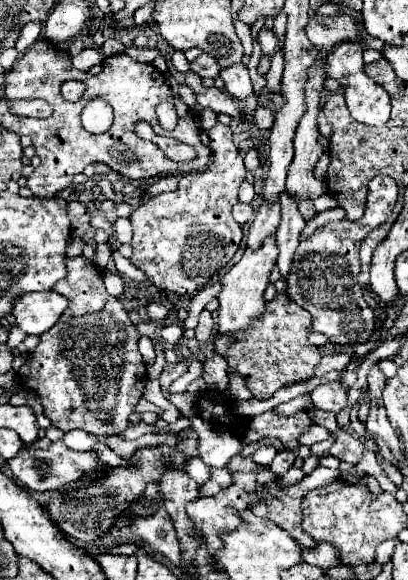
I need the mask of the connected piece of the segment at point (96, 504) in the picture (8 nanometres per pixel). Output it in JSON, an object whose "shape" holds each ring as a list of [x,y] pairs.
{"shape":[[[186,429],[182,433],[182,441],[178,443],[176,451],[172,447],[166,445],[156,445],[156,447],[144,447],[140,449],[132,461],[138,461],[140,467],[138,469],[108,469],[106,479],[102,483],[90,485],[88,489],[78,489],[72,493],[64,493],[64,495],[52,495],[50,503],[48,503],[48,513],[50,519],[54,519],[54,523],[60,527],[60,531],[64,531],[66,535],[78,539],[78,541],[86,541],[92,543],[96,541],[104,531],[108,531],[108,527],[114,523],[114,519],[132,503],[136,501],[140,495],[144,495],[144,489],[150,481],[158,481],[160,475],[160,459],[170,459],[170,463],[182,467],[184,459],[198,455],[196,451],[198,445],[198,437],[192,429]]]}

